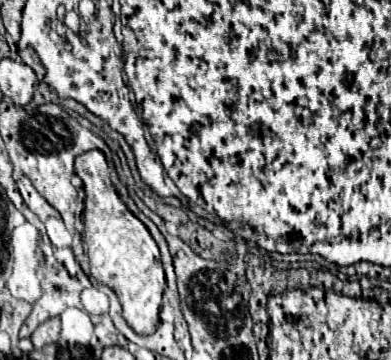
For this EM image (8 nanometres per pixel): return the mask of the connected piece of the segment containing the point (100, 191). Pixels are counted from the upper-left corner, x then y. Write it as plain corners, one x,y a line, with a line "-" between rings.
93,149
79,155
75,159
75,173
81,177
85,189
83,241
91,263
91,277
115,291
127,325
139,335
149,335
159,323
161,295
165,290
165,273
159,247
149,229
119,199
109,179
107,161
101,151

